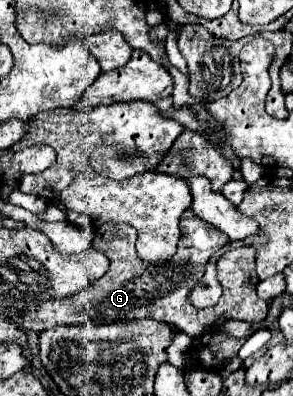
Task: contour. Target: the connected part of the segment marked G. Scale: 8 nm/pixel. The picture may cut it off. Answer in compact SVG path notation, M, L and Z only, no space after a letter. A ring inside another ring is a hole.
M187 210L181 218L181 240L173 260L161 264L151 264L141 260L135 250L135 240L137 240L137 230L129 224L103 224L101 228L97 228L93 236L93 244L99 250L103 250L111 260L111 266L103 274L103 278L89 284L87 288L83 288L73 296L43 302L35 312L27 314L27 320L25 324L19 324L19 330L41 334L43 330L53 328L57 324L101 326L105 322L129 322L141 318L163 320L169 326L175 326L177 330L189 334L191 338L201 336L205 330L211 330L219 322L217 306L197 310L195 306L189 304L189 290L193 290L193 286L197 286L197 282L203 278L205 264L209 262L211 254L215 254L221 246L225 246L229 238L221 230L217 230L209 222L203 222L191 210ZM191 252L197 252L199 260L193 260ZM143 276L155 276L155 278L147 278L153 280L153 284L147 284L147 292L145 292L145 284L141 290Z

